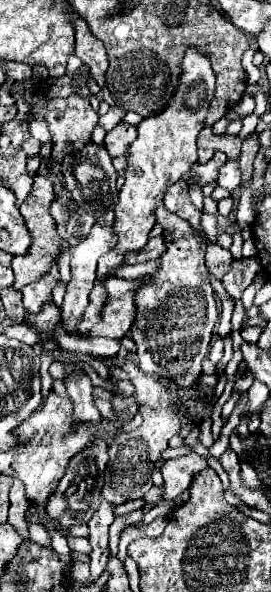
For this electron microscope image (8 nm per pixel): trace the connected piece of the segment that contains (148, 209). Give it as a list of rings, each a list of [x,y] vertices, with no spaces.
[[[187,47],[183,63],[181,63],[181,75],[179,85],[169,101],[169,105],[147,119],[143,119],[137,127],[137,139],[129,145],[127,155],[127,167],[125,167],[125,183],[119,191],[119,203],[115,205],[115,235],[117,243],[115,247],[101,259],[97,271],[99,279],[89,295],[89,305],[83,313],[83,321],[79,323],[79,333],[87,333],[91,329],[91,323],[99,319],[99,311],[105,303],[105,291],[101,287],[103,277],[109,277],[111,267],[119,267],[123,263],[123,257],[127,251],[141,251],[145,243],[149,241],[149,231],[155,225],[155,207],[163,203],[163,195],[169,185],[179,181],[191,165],[197,161],[197,135],[205,127],[205,117],[211,105],[215,93],[215,73],[211,69],[209,55],[201,53],[199,47]]]

